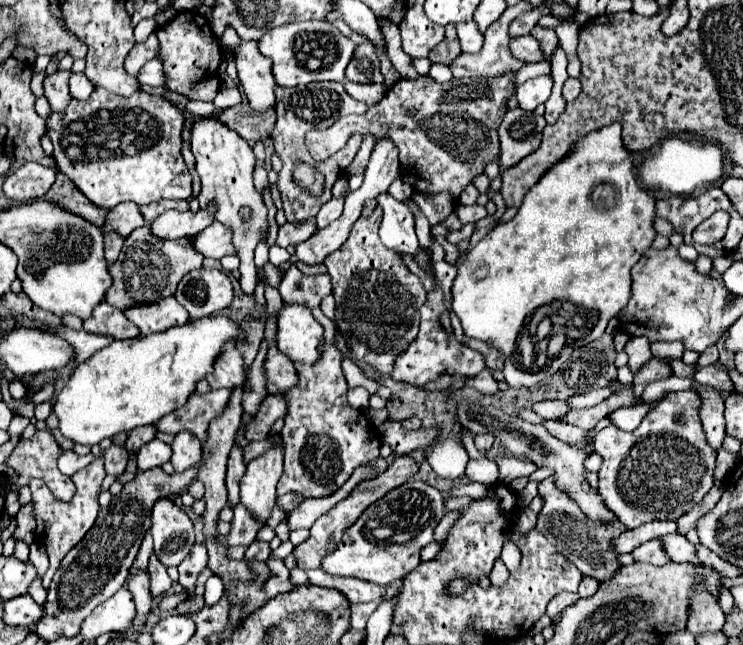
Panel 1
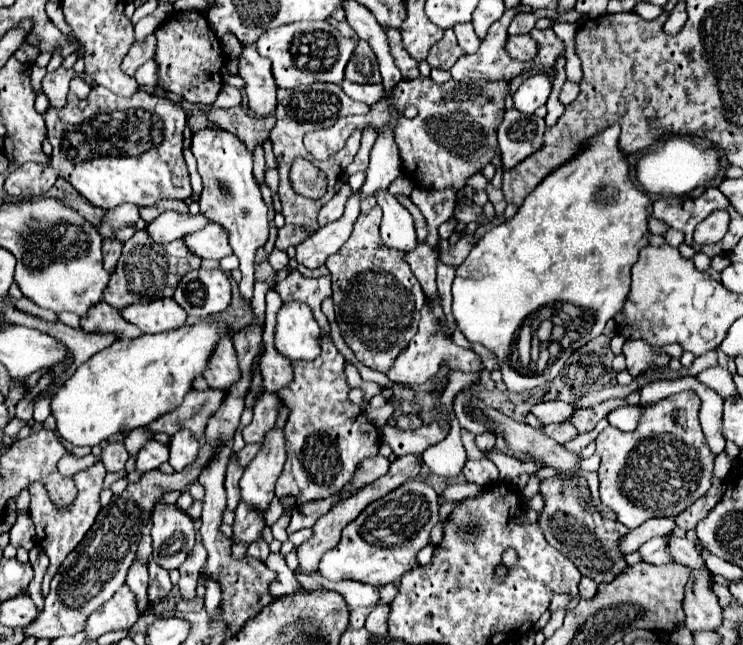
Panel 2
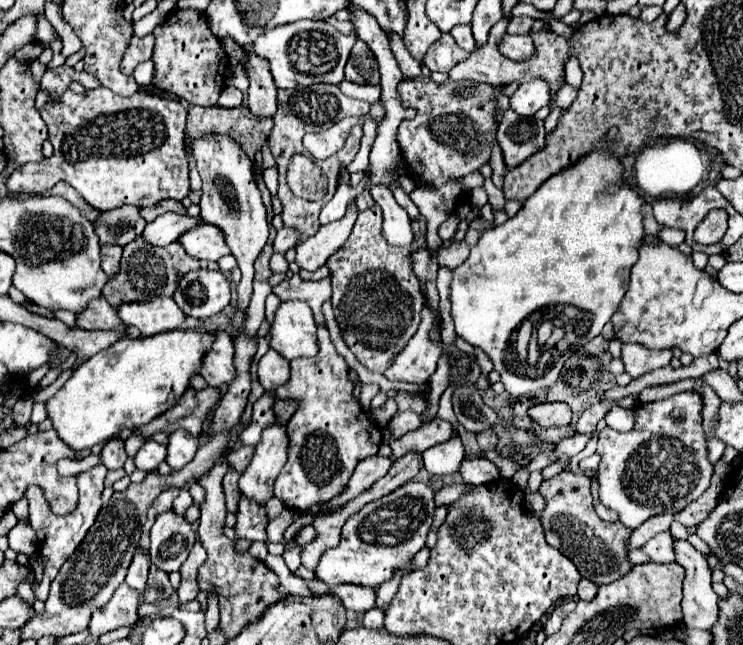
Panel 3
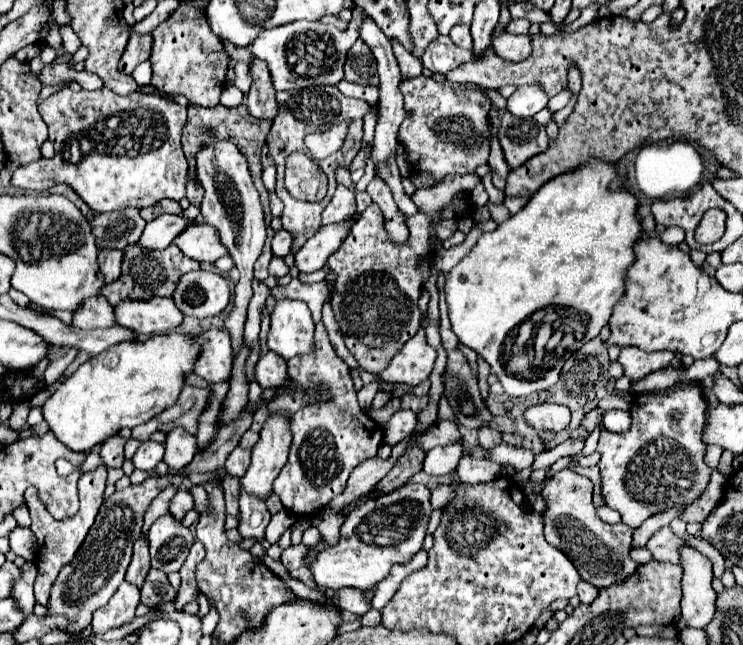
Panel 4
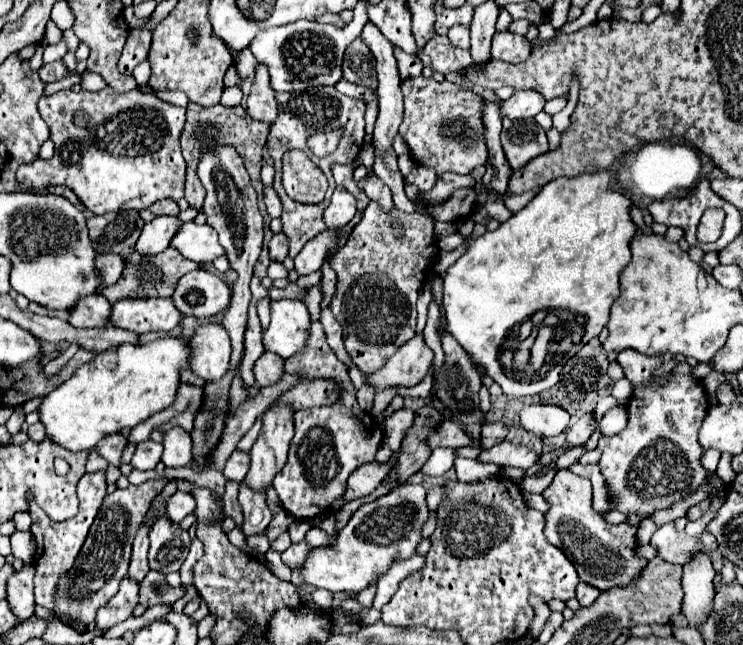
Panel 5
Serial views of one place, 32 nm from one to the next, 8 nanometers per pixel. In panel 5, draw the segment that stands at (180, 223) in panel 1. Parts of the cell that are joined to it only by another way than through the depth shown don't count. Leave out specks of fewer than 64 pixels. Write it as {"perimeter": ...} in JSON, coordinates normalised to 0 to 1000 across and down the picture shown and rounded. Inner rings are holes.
{"perimeter":[[[213,335],[205,344],[197,344],[186,375],[180,378],[180,391],[194,397],[210,397],[213,391],[221,391],[237,363],[237,353],[242,353],[242,341],[237,335]]]}

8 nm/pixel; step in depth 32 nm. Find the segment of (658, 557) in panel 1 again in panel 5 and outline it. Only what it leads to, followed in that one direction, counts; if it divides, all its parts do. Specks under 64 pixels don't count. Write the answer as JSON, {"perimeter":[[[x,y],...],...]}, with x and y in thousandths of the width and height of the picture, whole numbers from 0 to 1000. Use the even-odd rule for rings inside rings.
{"perimeter":[[[899,809],[886,825],[880,825],[878,843],[886,847],[886,862],[891,868],[915,878],[926,874],[926,868],[931,868],[937,859],[945,859],[945,843],[921,822],[910,822],[907,809]]]}

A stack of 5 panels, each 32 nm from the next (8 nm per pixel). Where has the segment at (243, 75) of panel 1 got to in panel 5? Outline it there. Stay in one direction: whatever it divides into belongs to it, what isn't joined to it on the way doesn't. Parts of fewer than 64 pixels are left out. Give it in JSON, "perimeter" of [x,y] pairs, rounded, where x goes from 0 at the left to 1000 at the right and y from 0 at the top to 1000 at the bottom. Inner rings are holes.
{"perimeter":[[[347,99],[347,105],[345,105],[345,124],[342,124],[334,155],[331,155],[331,174],[342,186],[358,189],[358,192],[369,192],[369,186],[374,180],[374,161],[371,161],[366,136],[363,136],[361,109],[355,109],[353,99]]]}

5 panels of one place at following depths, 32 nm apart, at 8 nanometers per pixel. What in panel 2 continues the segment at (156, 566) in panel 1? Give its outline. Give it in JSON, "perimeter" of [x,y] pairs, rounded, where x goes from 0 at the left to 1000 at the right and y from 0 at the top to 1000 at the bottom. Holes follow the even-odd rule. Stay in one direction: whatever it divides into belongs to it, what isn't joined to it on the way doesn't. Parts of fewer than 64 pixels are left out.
{"perimeter":[[[202,874],[199,884],[202,884],[199,930],[202,930],[205,936],[207,936],[207,933],[215,933],[215,930],[223,930],[226,921],[229,921],[229,915],[231,915],[226,887],[221,887],[221,881],[215,881],[213,874]]]}

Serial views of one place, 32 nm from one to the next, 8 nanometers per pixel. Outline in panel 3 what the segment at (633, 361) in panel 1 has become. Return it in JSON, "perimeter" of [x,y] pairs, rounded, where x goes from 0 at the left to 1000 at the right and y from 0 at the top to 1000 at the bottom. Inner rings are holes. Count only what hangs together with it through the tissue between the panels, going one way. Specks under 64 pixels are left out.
{"perimeter":[[[840,533],[837,549],[834,549],[834,558],[840,561],[843,580],[851,588],[891,571],[894,564],[902,564],[902,555],[904,555],[902,543],[872,546],[872,540],[861,540],[861,533]]]}

